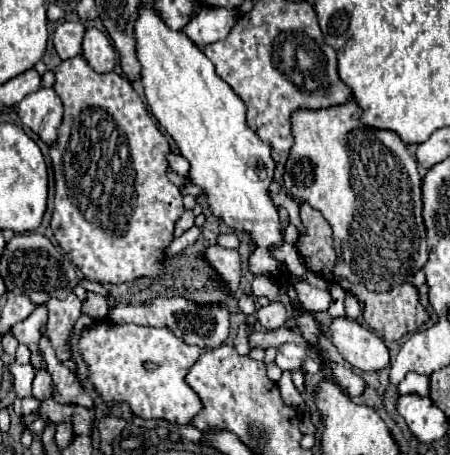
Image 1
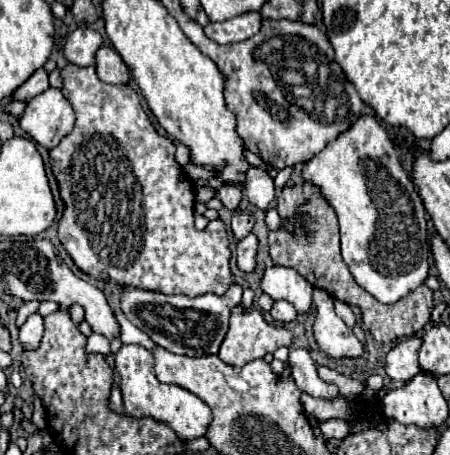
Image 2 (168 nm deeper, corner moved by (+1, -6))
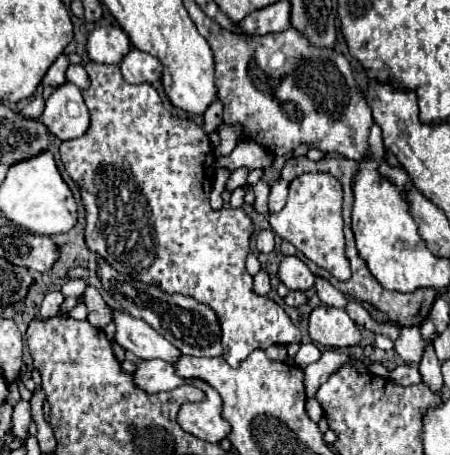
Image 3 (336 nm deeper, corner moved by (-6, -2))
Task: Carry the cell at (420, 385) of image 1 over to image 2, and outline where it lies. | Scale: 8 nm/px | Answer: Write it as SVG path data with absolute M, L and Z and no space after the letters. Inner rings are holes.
M406 338L398 342L388 354L386 354L386 374L396 380L396 382L410 382L418 372L418 348L420 348L420 338Z

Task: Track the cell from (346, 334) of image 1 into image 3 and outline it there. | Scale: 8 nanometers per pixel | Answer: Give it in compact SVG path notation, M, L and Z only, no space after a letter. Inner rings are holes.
M317 306L309 316L309 336L325 348L355 346L361 340L357 324L341 308Z

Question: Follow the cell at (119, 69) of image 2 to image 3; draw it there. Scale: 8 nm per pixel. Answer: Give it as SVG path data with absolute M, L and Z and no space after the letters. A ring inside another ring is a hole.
M133 48L125 58L123 62L119 64L121 66L121 72L123 72L123 78L129 82L129 84L153 84L157 82L161 76L159 76L159 66L161 62L147 54L147 52L141 52L137 48Z

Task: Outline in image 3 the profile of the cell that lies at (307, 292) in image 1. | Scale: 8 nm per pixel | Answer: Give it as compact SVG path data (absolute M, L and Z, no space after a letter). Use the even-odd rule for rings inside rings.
M285 256L279 266L279 278L289 290L311 290L315 274L297 256Z

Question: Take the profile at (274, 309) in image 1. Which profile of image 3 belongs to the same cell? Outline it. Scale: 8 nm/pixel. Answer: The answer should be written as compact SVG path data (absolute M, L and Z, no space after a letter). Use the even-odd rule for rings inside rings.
M291 290L291 292L285 296L285 302L287 302L289 306L293 306L293 308L299 308L299 306L303 306L303 304L307 302L307 294L305 294L303 290Z

